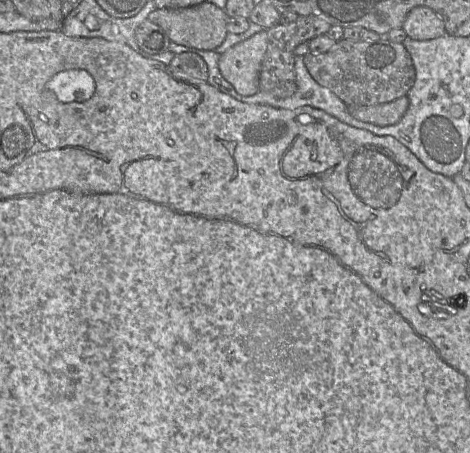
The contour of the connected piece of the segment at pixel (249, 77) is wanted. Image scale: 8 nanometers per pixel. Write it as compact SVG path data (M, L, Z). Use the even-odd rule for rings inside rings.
M263 30L220 56L221 75L239 94L251 96L260 91L260 70L267 46L267 30Z

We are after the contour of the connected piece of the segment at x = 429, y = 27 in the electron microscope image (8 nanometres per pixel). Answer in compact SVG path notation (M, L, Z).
M426 6L412 8L405 18L402 29L407 37L418 41L431 40L446 34L443 19Z

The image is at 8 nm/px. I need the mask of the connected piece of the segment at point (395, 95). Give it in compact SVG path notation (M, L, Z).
M386 37L378 41L357 41L341 39L325 53L304 55L305 66L312 78L321 86L328 88L349 107L374 106L407 96L416 78L412 58L402 43L392 42Z

